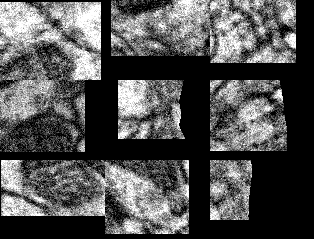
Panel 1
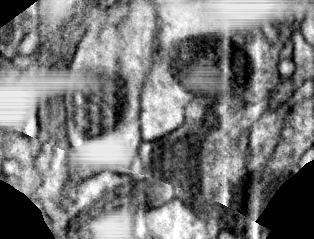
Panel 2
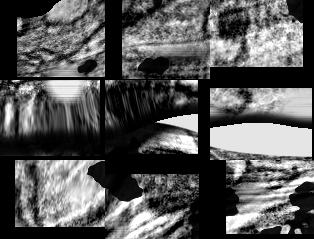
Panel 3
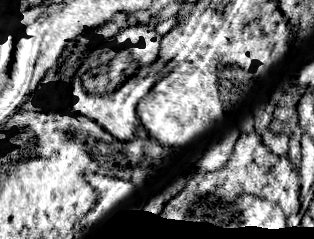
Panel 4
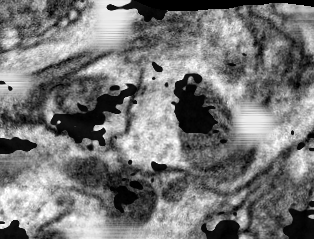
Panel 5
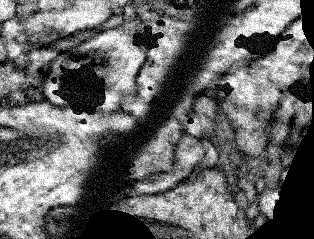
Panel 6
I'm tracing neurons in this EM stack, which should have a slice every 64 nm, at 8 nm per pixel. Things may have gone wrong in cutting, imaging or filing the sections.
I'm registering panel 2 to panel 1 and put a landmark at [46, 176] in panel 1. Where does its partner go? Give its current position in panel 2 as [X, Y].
[103, 110]

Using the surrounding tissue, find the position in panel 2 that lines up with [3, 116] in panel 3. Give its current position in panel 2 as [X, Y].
[274, 33]

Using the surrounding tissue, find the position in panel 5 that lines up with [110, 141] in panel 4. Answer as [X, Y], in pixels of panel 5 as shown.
[81, 158]

